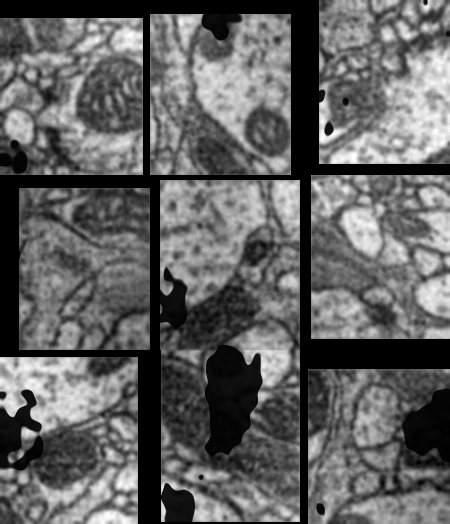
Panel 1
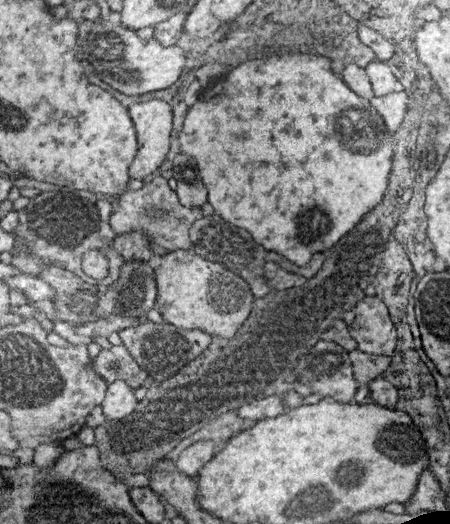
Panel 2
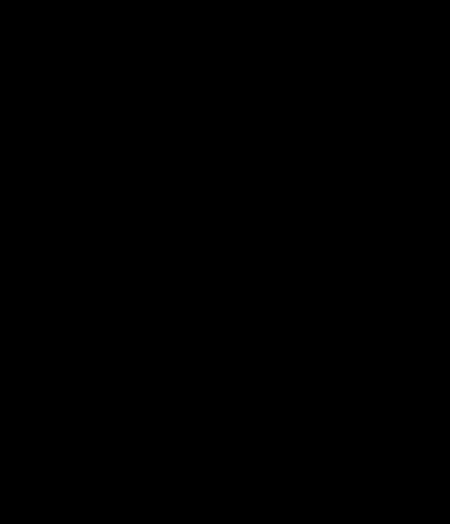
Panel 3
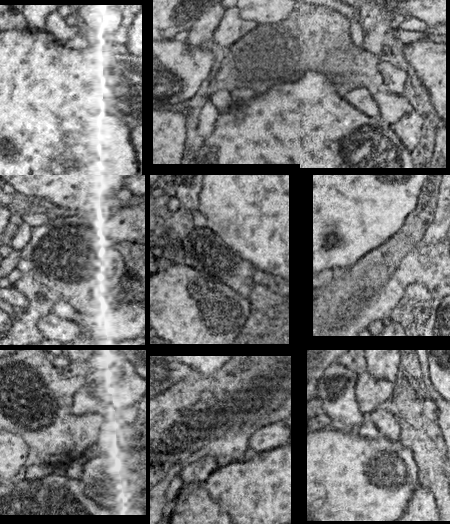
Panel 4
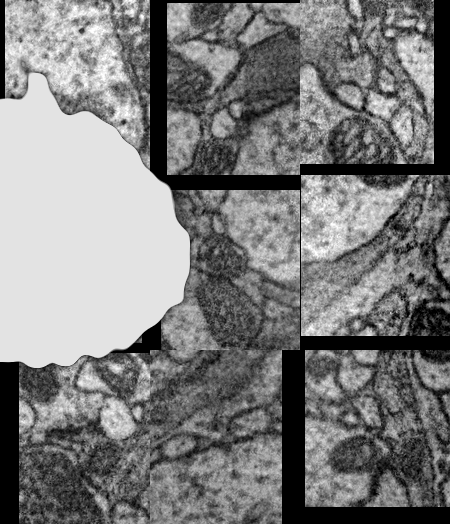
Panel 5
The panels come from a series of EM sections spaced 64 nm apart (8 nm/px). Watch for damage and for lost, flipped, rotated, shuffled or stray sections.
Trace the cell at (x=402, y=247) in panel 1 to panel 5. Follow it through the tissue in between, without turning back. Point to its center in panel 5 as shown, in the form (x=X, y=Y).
(x=259, y=30)

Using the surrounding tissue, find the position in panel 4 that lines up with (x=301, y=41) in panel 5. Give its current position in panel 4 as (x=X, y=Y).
(x=304, y=51)

